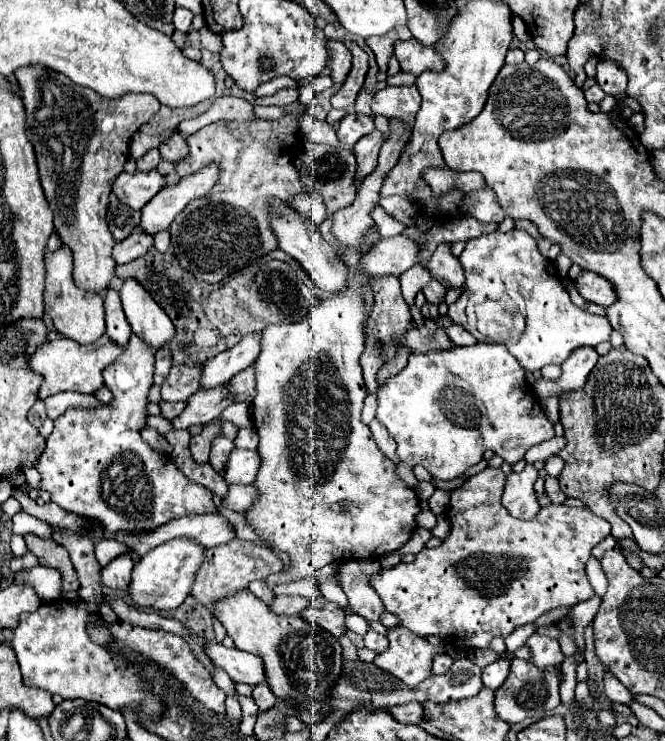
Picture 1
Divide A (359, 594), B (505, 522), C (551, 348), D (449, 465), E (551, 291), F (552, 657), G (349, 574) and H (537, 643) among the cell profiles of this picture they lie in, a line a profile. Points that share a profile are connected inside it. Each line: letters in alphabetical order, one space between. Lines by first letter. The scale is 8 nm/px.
A G
B
C E
D
F H

